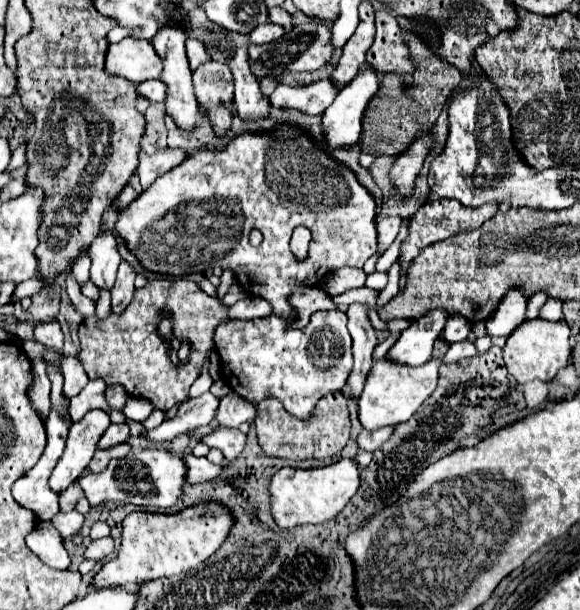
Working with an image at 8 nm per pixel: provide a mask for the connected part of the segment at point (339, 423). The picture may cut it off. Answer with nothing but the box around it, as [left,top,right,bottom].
[254,391,350,461]

